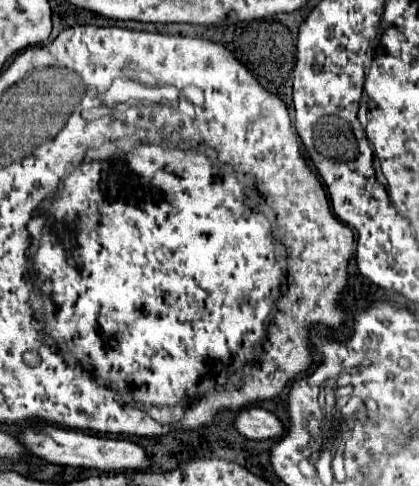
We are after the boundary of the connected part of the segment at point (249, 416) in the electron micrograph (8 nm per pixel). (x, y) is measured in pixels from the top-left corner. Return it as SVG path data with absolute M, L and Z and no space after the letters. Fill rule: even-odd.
M247 407L247 409L241 409L237 415L235 415L235 421L233 421L233 427L247 439L255 439L255 441L261 441L261 439L277 439L281 437L283 433L283 425L281 421L261 409L261 407Z

